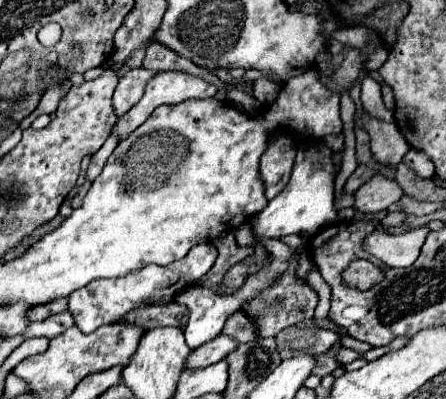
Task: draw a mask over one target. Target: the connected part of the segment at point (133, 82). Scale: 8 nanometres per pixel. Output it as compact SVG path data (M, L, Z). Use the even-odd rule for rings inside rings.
M133 68L119 80L113 94L113 106L117 116L123 116L131 106L135 106L141 100L149 76L155 76L155 72L147 68Z

